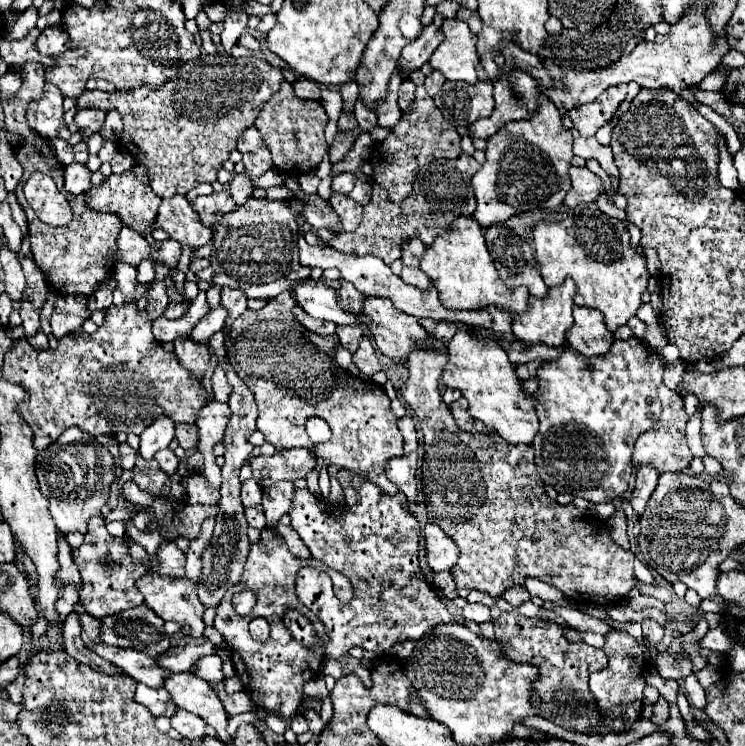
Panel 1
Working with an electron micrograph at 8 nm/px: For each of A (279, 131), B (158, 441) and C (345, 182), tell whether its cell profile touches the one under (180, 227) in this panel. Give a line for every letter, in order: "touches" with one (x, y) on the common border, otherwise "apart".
A: apart
B: apart
C: apart

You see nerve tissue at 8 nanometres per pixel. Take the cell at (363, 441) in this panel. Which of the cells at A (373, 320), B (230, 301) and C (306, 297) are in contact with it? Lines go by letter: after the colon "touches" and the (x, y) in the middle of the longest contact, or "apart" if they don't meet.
A: apart
B: touches (235, 319)
C: touches (295, 298)

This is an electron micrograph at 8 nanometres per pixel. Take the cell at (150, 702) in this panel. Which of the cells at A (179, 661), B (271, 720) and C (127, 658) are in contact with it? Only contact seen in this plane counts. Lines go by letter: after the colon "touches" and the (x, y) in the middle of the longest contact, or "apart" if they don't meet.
A: apart
B: apart
C: touches (149, 686)

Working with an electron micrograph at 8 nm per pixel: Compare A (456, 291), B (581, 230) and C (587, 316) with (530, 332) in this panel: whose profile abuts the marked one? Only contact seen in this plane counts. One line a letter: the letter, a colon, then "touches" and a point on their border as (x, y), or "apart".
A: touches (524, 308)
B: touches (573, 282)
C: touches (571, 324)

